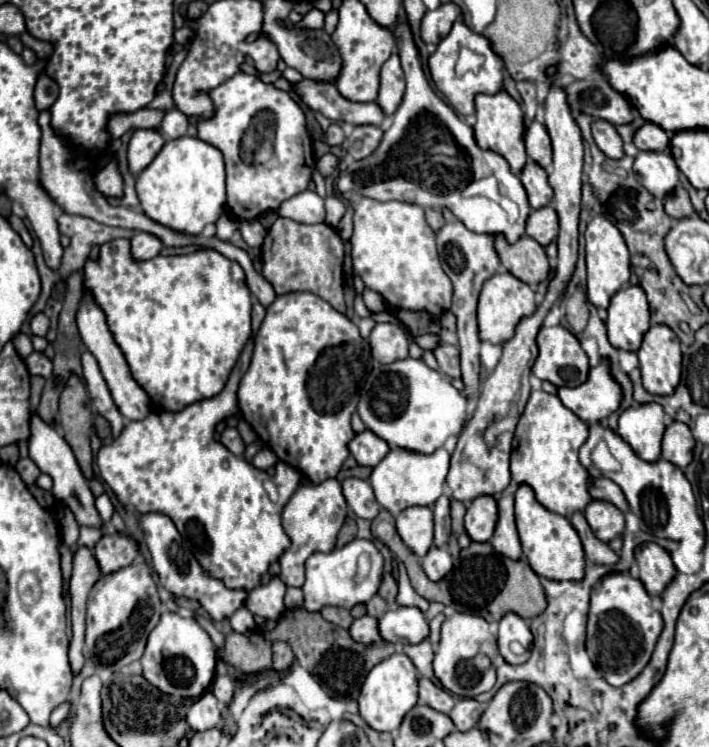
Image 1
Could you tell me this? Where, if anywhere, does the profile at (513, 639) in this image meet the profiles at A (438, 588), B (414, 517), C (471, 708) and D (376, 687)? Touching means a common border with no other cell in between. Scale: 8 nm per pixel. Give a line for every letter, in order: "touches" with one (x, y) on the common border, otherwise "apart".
A: touches (515, 614)
B: apart
C: apart
D: apart

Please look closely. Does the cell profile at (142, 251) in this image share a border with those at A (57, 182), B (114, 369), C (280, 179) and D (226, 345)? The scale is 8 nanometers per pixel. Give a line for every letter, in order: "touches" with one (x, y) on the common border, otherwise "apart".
A: touches (151, 234)
B: apart
C: apart
D: touches (140, 259)

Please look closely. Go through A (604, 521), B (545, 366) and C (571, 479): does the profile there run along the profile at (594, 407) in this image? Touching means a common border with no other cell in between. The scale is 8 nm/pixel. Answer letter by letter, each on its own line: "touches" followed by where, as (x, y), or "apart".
A: apart
B: touches (580, 384)
C: touches (572, 410)

